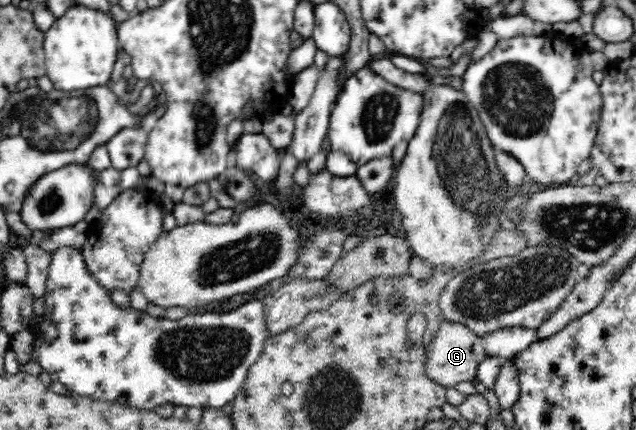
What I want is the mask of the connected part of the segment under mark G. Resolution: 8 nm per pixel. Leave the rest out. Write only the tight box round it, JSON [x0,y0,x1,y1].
[425,320,487,388]

